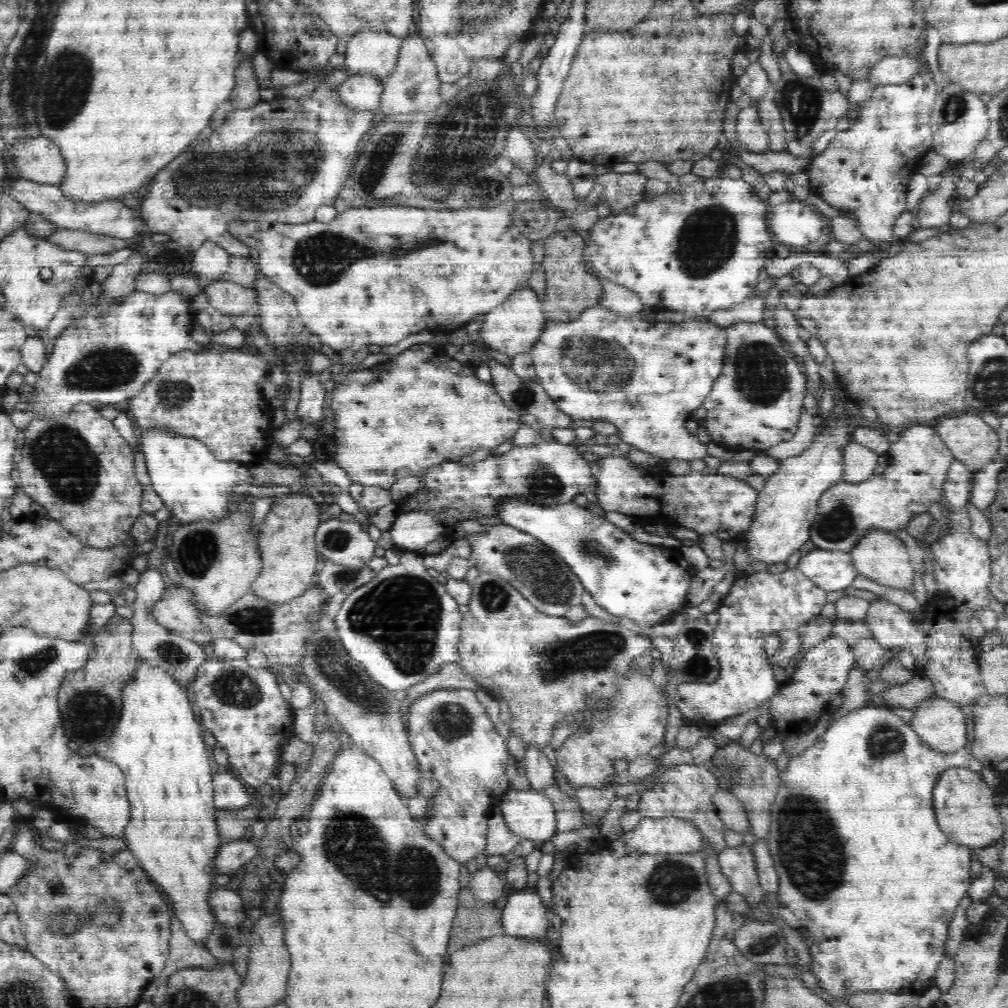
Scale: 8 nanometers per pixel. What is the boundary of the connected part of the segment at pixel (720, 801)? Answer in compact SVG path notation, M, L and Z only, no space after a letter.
M720 789L714 794L711 802L726 829L742 833L750 829L743 804L732 793Z

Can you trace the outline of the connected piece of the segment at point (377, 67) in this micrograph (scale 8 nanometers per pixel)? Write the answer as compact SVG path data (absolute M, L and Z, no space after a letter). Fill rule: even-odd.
M360 32L348 44L342 68L348 76L373 74L384 85L398 62L400 40L378 32Z

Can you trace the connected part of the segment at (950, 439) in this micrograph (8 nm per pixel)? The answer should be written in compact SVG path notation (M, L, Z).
M967 410L945 416L934 423L933 429L950 449L954 460L959 460L975 472L997 458L998 435L976 412Z

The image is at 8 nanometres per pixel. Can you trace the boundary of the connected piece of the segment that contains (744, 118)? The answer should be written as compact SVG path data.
M756 103L742 104L741 111L737 115L736 130L741 144L750 152L764 153L767 150L770 139L762 126Z

